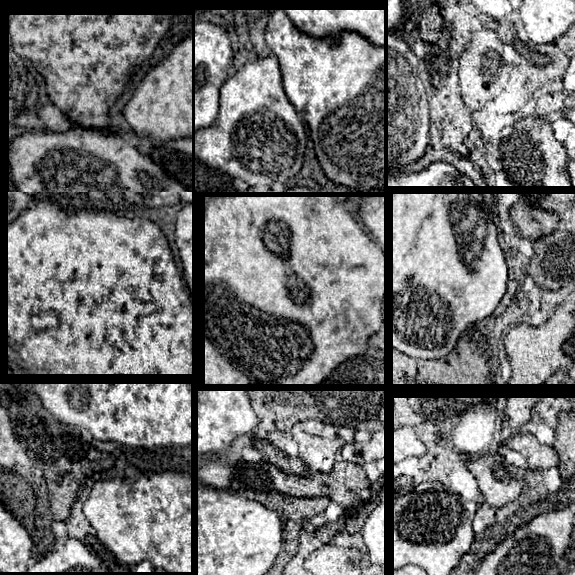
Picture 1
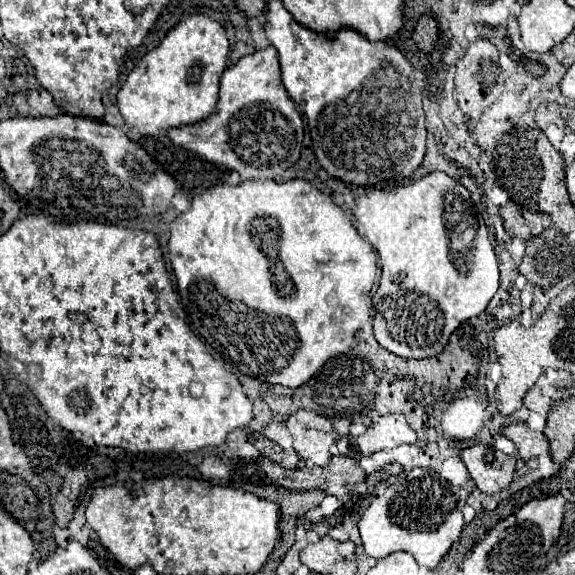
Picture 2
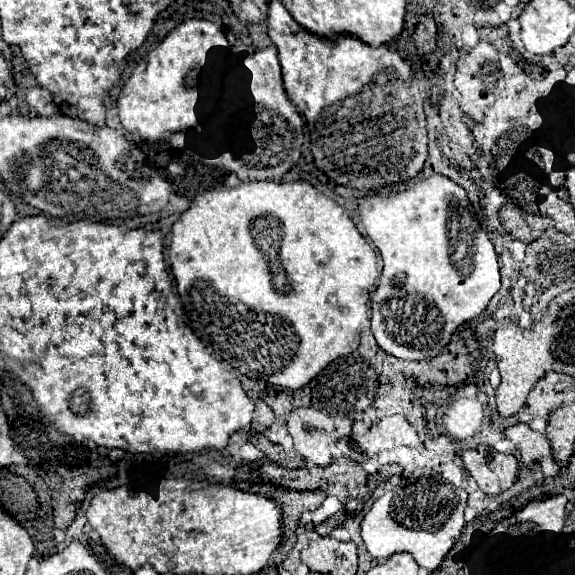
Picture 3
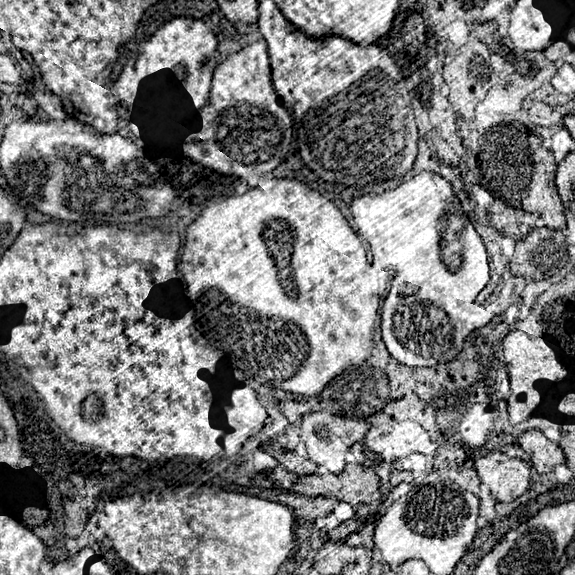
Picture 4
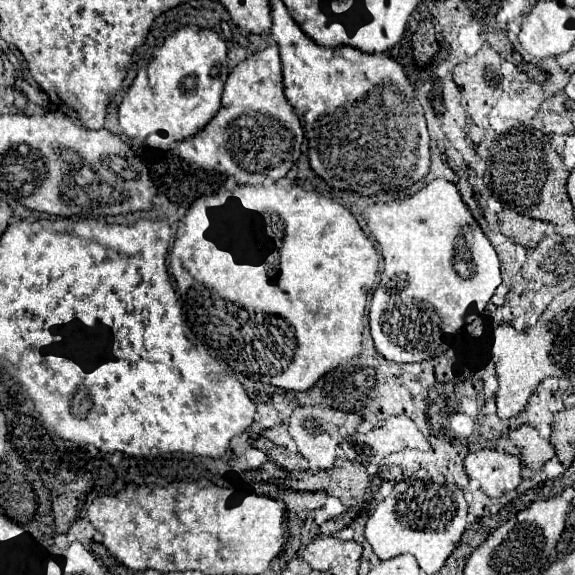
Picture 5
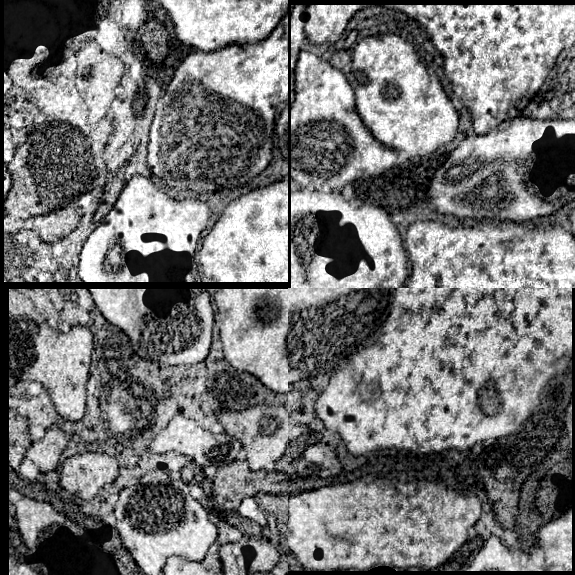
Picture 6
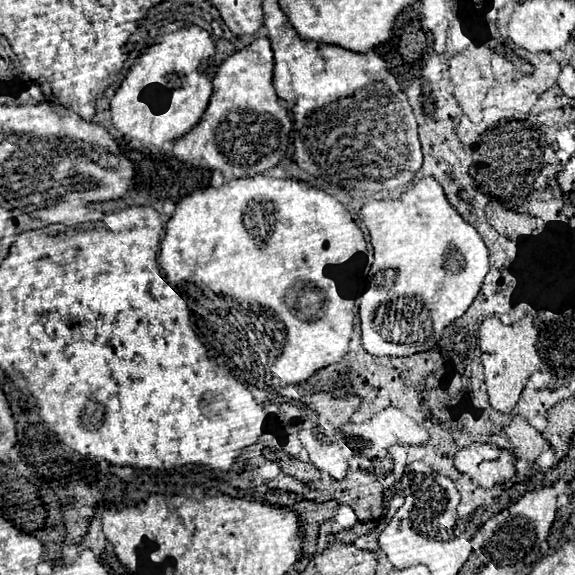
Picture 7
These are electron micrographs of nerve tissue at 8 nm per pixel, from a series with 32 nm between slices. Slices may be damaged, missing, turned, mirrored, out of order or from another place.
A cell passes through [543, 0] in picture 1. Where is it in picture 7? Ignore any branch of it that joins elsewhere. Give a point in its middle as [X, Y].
[541, 25]

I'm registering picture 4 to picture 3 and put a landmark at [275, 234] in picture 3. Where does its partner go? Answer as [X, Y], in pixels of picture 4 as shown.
[286, 240]

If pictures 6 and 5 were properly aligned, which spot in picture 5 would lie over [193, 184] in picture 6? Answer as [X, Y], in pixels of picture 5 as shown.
[385, 190]

